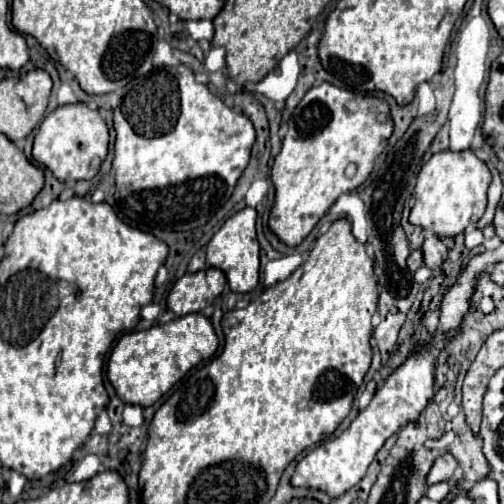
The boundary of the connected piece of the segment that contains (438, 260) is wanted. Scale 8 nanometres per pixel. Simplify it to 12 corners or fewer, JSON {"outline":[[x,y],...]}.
{"outline":[[427,235],[421,251],[431,271],[447,259],[447,247],[437,235]]}

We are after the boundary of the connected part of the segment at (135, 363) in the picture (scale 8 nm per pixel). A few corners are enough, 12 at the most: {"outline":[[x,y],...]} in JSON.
{"outline":[[201,313],[123,335],[107,379],[149,407],[219,347]]}

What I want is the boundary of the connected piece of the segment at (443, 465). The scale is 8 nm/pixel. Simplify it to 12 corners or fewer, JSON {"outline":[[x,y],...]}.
{"outline":[[445,453],[433,461],[425,483],[435,485],[449,481],[457,469],[457,461]]}

